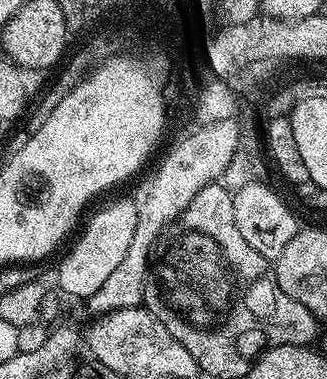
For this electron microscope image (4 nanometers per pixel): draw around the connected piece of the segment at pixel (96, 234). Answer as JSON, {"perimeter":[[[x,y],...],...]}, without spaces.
{"perimeter":[[[121,198],[118,202],[107,203],[102,210],[97,210],[90,216],[85,231],[77,239],[72,239],[73,247],[57,266],[56,285],[62,295],[70,294],[73,298],[87,300],[92,294],[99,292],[99,287],[106,282],[107,276],[111,276],[111,272],[115,272],[115,268],[122,262],[123,256],[127,256],[131,236],[135,236],[137,207],[136,201]]]}

